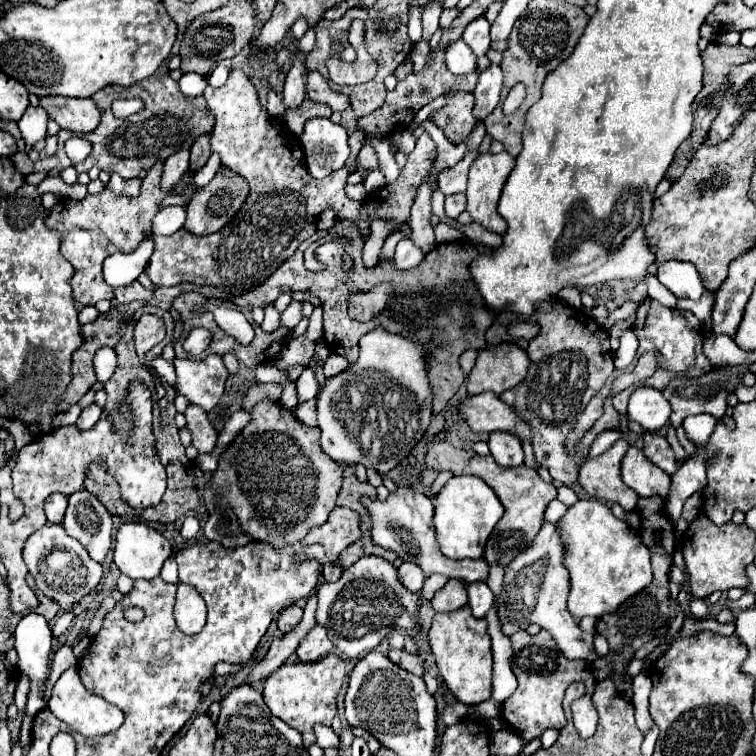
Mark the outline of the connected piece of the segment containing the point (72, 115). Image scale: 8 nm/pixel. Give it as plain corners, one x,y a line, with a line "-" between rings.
42,97
40,105
62,129
70,129
74,133
90,133
100,123
100,111
90,97

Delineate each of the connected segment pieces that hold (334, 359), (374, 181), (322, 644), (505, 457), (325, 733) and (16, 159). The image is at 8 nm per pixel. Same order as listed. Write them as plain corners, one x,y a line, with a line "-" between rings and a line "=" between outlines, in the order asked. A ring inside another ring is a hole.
330,353
328,355
328,359
326,359
326,363
324,363
324,377
330,377
330,375
336,375
338,371
342,371
342,369
346,369
350,363
342,357
342,355
338,355
338,353
=
374,169
374,171
370,171
370,173
364,177
362,185
364,185
364,191
366,191
366,195
370,195
370,193
378,191
380,187
384,187
384,185
386,185
386,181
384,181
384,175
382,175
382,171
380,171
380,169
=
316,625
316,627
308,633
308,637
298,645
296,655
300,657
300,661
310,663
310,661
318,661
318,659
326,657
332,649
334,649
334,647
332,647
332,641
328,639
324,627
=
494,431
488,439
488,447
496,463
502,467
516,467
524,461
524,451
520,441
510,433
=
316,725
314,731
316,731
316,737
318,737
316,743
318,743
322,749
326,749
326,747
336,747
336,749
338,749
340,745
339,736
332,731
332,727
=
16,151
16,155
12,155
10,159
12,159
12,163
16,165
16,169
20,169
24,175
38,171
38,169
36,169
36,165
30,161
30,157
28,157
28,153
26,153
26,151

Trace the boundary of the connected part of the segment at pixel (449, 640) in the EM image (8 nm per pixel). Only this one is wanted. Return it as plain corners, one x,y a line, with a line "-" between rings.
462,607
452,613
436,613
430,633
430,647
436,657
438,673
448,685
450,693
466,703
476,705
492,695
492,649
490,637
486,635
486,619
476,619
470,607

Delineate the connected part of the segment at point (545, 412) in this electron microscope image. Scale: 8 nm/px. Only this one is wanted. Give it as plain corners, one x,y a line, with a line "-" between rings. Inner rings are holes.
560,299
540,303
530,321
536,321
540,325
540,333
528,341
514,339
514,343
518,343
530,355
532,367
526,379
520,385
504,391
500,399
512,405
532,425
536,461
540,465
550,467
550,475
554,477
554,481
572,485
578,479
578,469
596,435
620,427
620,413
613,407
612,396
607,397
602,417
580,439
576,453
566,451
564,443
568,435
574,431
578,415
584,411
590,399
602,389
608,375
612,373
614,361
608,345
608,335
590,315
566,305

